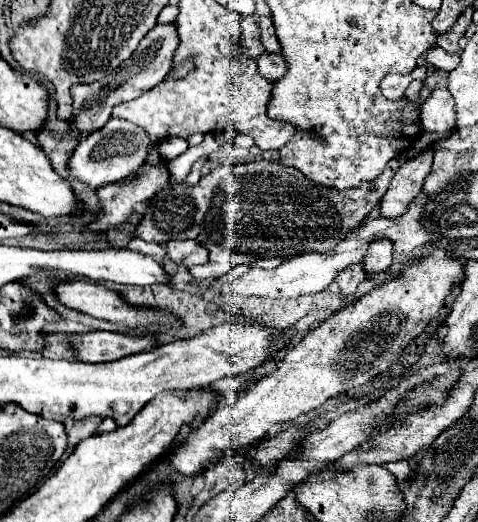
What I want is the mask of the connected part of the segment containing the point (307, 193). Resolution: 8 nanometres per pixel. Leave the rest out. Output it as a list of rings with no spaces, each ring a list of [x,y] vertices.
[[[401,152],[395,160],[387,164],[387,168],[379,178],[375,178],[373,182],[363,182],[359,188],[351,188],[343,192],[327,186],[315,186],[315,182],[307,180],[299,170],[271,160],[257,160],[239,166],[219,166],[211,170],[207,176],[203,176],[203,184],[197,184],[193,188],[187,188],[185,184],[167,184],[163,190],[159,190],[147,202],[143,220],[137,226],[137,236],[143,238],[145,242],[157,242],[157,244],[169,240],[183,240],[183,238],[193,238],[199,244],[203,244],[209,250],[209,264],[189,268],[191,276],[197,280],[225,276],[235,266],[249,264],[259,258],[271,258],[271,256],[291,258],[299,254],[295,252],[295,248],[299,248],[299,234],[303,232],[329,234],[327,230],[335,228],[335,234],[341,234],[341,230],[349,232],[351,228],[359,226],[361,220],[373,210],[373,206],[383,198],[393,174],[405,160],[407,160],[407,152]]]

